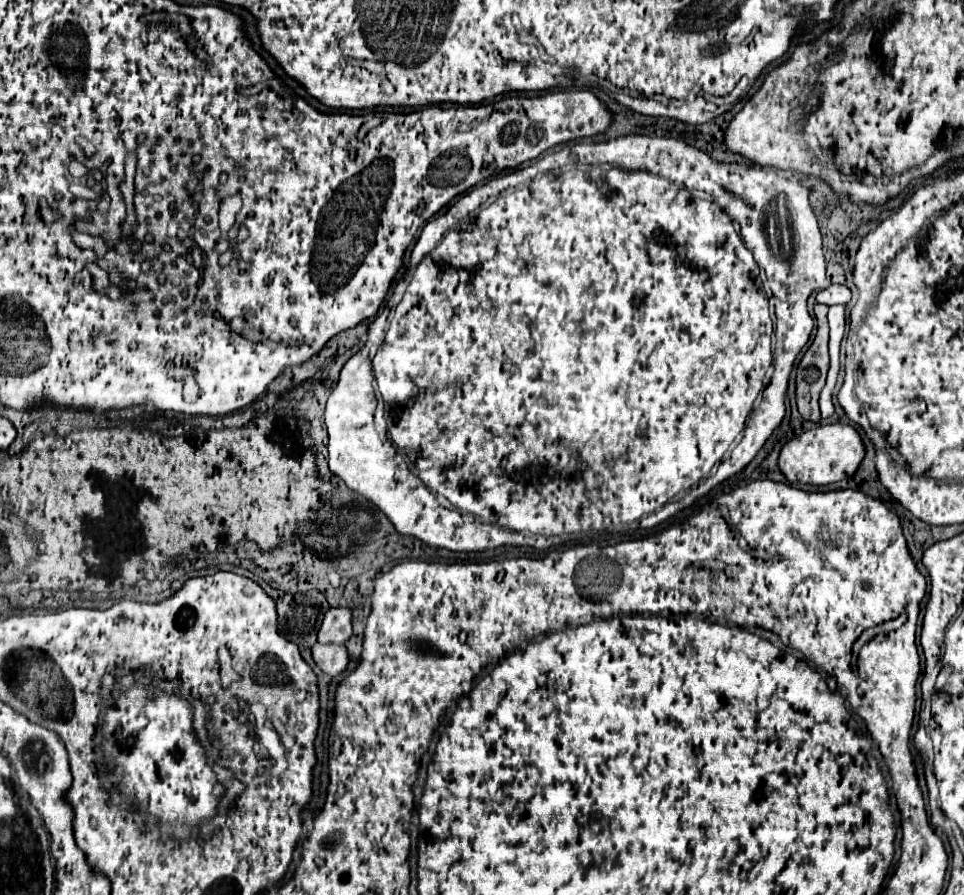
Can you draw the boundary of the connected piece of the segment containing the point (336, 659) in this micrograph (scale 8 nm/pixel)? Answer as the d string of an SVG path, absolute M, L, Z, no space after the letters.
M316 643L312 649L312 659L330 677L340 675L348 667L348 653L344 645Z

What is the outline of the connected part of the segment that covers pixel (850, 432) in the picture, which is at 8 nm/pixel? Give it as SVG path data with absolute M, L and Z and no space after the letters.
M832 423L832 425L814 427L794 439L790 439L780 449L778 467L790 483L820 487L820 485L830 485L830 483L836 483L844 477L854 475L854 471L858 469L862 459L864 459L864 445L862 445L858 431L850 425Z

